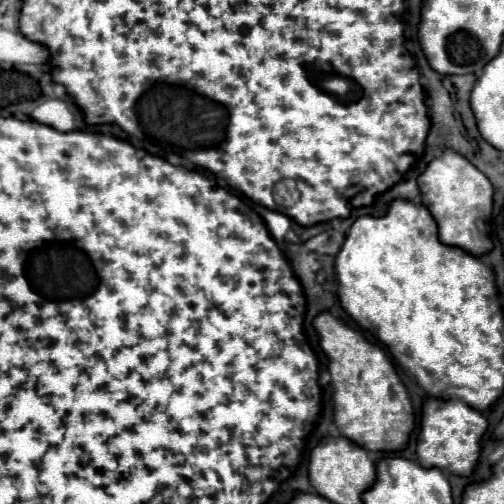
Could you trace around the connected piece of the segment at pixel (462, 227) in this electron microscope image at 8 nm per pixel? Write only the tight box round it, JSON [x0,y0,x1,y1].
[418,148,492,256]

